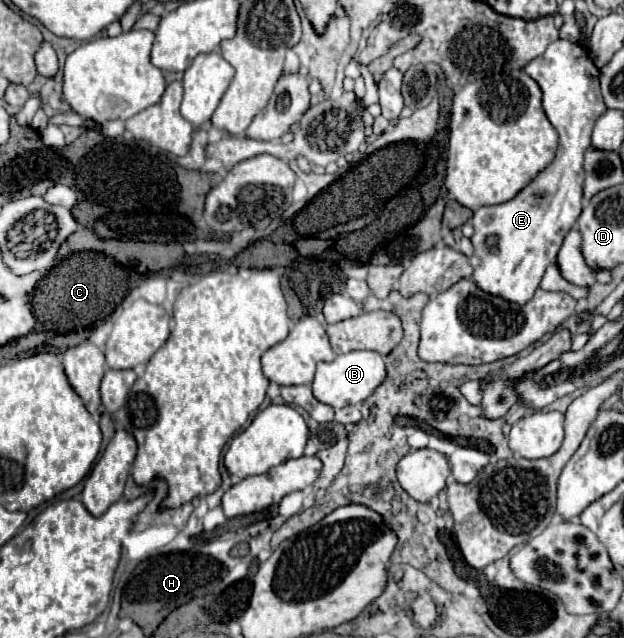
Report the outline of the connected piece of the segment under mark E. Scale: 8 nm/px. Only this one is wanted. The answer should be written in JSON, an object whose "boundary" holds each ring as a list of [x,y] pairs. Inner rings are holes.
{"boundary":[[[559,38],[545,50],[543,56],[531,60],[523,70],[543,90],[543,110],[559,132],[559,148],[553,162],[513,200],[475,210],[471,218],[471,224],[475,226],[475,234],[471,238],[475,252],[469,258],[473,266],[473,280],[481,290],[517,304],[525,304],[539,288],[545,268],[555,262],[565,234],[581,214],[583,154],[587,146],[591,146],[593,122],[607,110],[601,98],[599,70],[587,58],[581,44],[571,44],[569,40]],[[487,234],[499,236],[497,254],[489,252],[485,244]]]}

